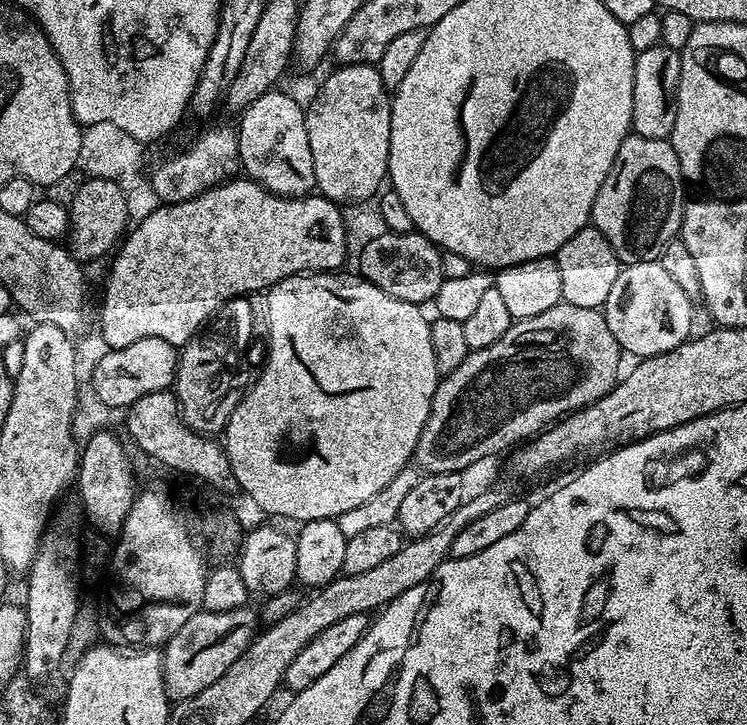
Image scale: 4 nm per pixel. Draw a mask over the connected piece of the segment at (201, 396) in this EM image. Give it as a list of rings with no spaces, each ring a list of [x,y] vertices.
[[[237,296],[234,300],[228,300],[203,328],[179,349],[174,395],[176,403],[180,405],[181,416],[194,432],[223,433],[230,414],[234,414],[238,402],[250,387],[253,372],[248,365],[248,347],[252,344],[252,327],[256,324],[250,301],[248,296]]]

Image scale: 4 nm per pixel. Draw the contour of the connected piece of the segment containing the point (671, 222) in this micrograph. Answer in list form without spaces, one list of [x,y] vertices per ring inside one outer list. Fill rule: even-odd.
[[[630,134],[622,146],[618,146],[618,158],[614,158],[614,166],[610,166],[610,174],[606,174],[606,182],[602,182],[598,198],[594,198],[591,223],[603,234],[606,242],[610,242],[614,254],[624,264],[656,260],[660,251],[671,240],[677,239],[684,217],[685,199],[684,175],[680,172],[678,154],[674,154],[671,143],[668,140]]]

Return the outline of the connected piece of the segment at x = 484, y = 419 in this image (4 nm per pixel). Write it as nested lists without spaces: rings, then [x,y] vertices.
[[[561,302],[558,306],[550,306],[550,310],[538,314],[534,318],[515,321],[510,326],[510,330],[506,330],[506,334],[502,334],[502,338],[498,338],[498,342],[494,342],[494,346],[471,349],[462,362],[462,366],[458,366],[458,370],[447,373],[441,379],[439,386],[436,387],[434,402],[430,406],[430,414],[426,418],[426,426],[418,438],[418,446],[414,457],[415,463],[428,474],[434,472],[464,472],[468,470],[471,464],[476,464],[479,460],[494,455],[495,452],[506,451],[505,453],[507,453],[509,450],[523,445],[525,442],[539,436],[549,426],[556,424],[558,420],[567,416],[568,413],[576,412],[579,408],[585,408],[587,404],[602,399],[610,389],[616,387],[622,376],[622,371],[620,372],[620,356],[622,357],[620,343],[616,341],[614,334],[610,334],[610,326],[606,326],[606,318],[599,308],[570,306]]]

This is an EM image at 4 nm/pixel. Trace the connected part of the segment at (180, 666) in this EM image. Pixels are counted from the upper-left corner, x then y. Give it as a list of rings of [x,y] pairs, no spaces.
[[[245,606],[238,610],[205,612],[199,610],[187,619],[178,632],[163,645],[164,685],[169,701],[179,702],[202,694],[206,686],[214,686],[238,658],[247,650],[258,635],[258,612],[255,607]]]

